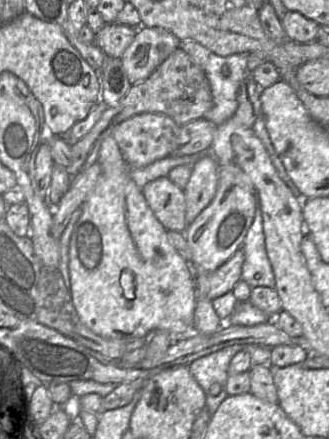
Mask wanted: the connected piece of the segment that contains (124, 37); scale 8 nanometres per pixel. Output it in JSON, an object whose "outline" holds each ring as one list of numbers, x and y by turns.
{"outline":[[118,23,104,24,95,33,94,43,105,56,120,58,132,42,137,29]]}

